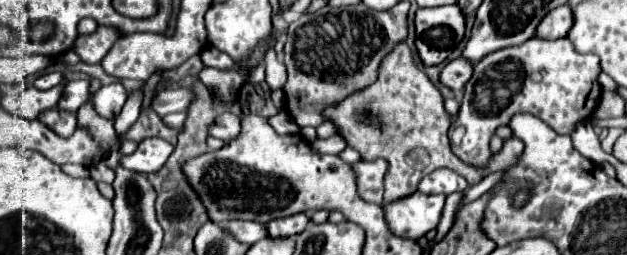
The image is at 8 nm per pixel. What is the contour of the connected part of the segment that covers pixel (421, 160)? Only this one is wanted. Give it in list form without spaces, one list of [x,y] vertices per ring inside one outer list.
[[[396,43],[388,57],[382,59],[378,67],[378,79],[370,87],[348,95],[328,109],[322,109],[322,115],[336,127],[338,135],[348,143],[348,147],[360,153],[362,161],[376,161],[378,157],[388,161],[388,171],[384,175],[384,199],[388,201],[414,193],[420,179],[434,169],[452,169],[470,185],[476,185],[488,173],[512,167],[522,157],[522,143],[520,139],[512,137],[504,141],[502,151],[494,155],[492,163],[488,163],[484,171],[472,171],[472,167],[460,163],[460,159],[456,159],[452,153],[446,135],[450,127],[450,115],[444,109],[442,95],[430,83],[424,71],[414,65],[406,43]]]

